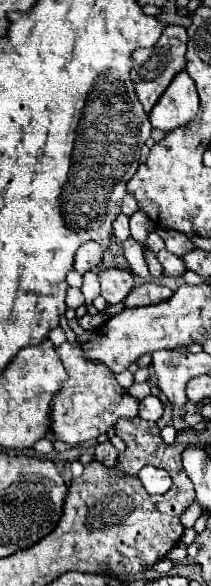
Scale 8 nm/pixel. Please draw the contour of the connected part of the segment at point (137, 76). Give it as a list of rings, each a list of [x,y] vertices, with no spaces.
[[[167,27],[155,47],[151,49],[137,49],[133,57],[133,71],[131,81],[135,87],[135,95],[141,101],[145,113],[151,113],[157,99],[163,95],[175,73],[185,69],[185,45],[187,45],[187,33],[185,27]]]

